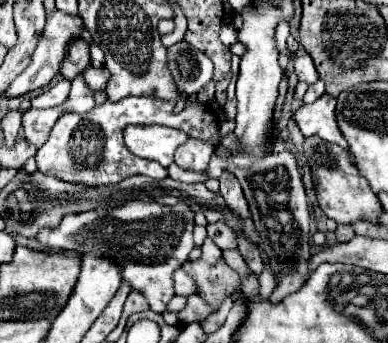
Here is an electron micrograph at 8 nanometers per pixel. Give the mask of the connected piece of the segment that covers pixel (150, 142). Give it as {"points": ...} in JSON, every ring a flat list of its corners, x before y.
{"points":[[129,126,125,130,125,144,127,148,141,156,159,162,161,166,169,168,173,164,175,150,185,144,189,136,183,130,169,128,169,126]]}

